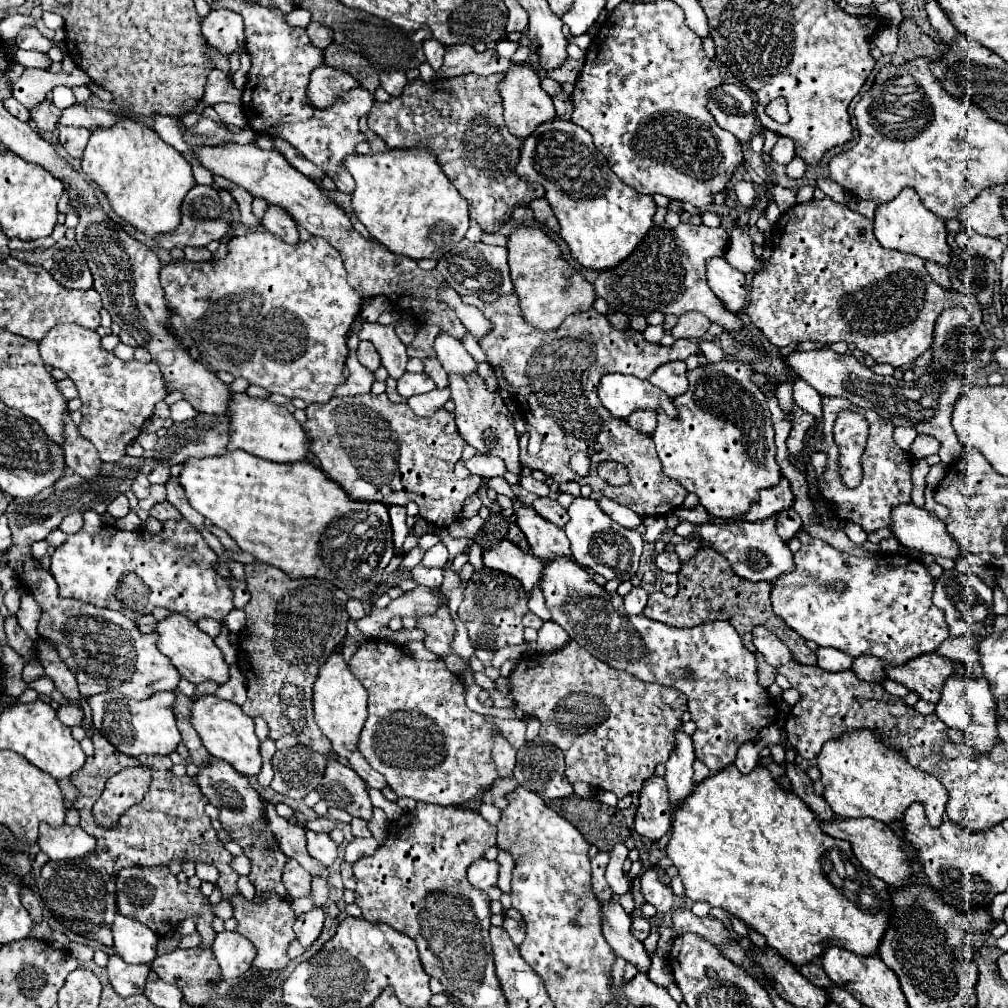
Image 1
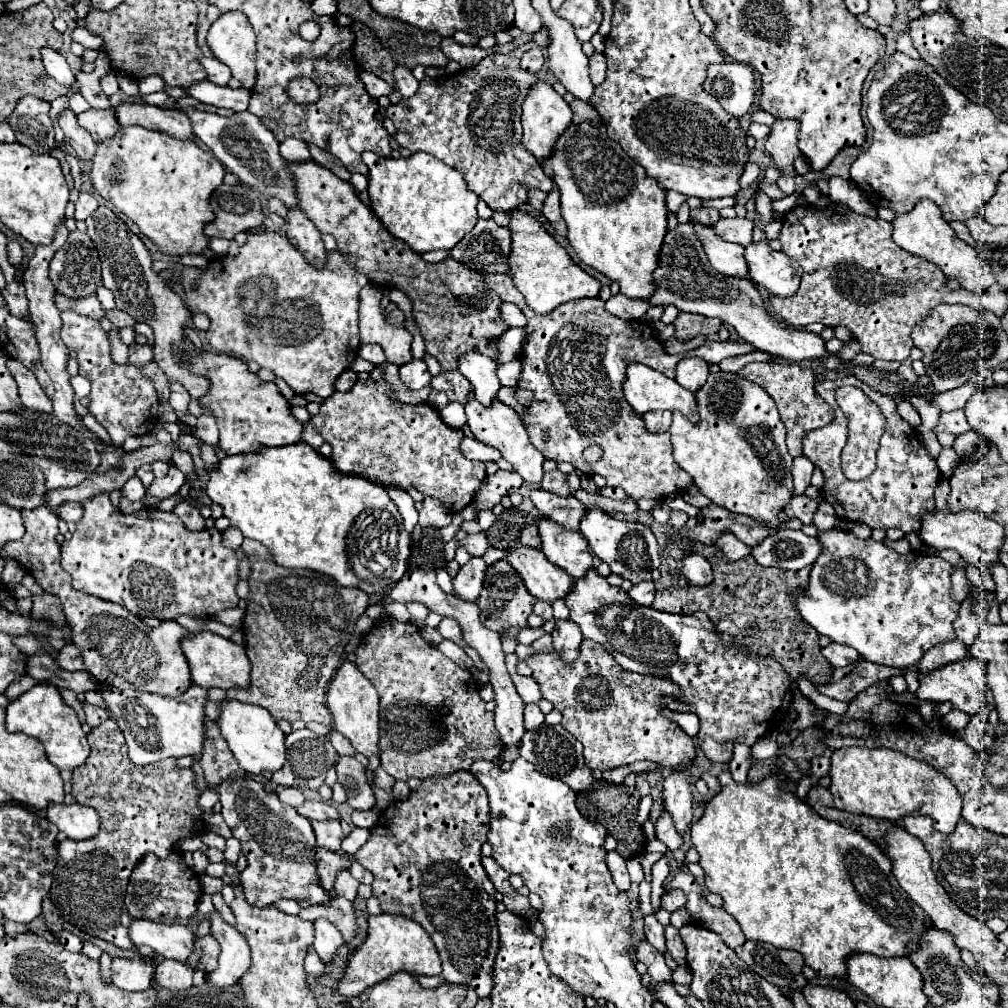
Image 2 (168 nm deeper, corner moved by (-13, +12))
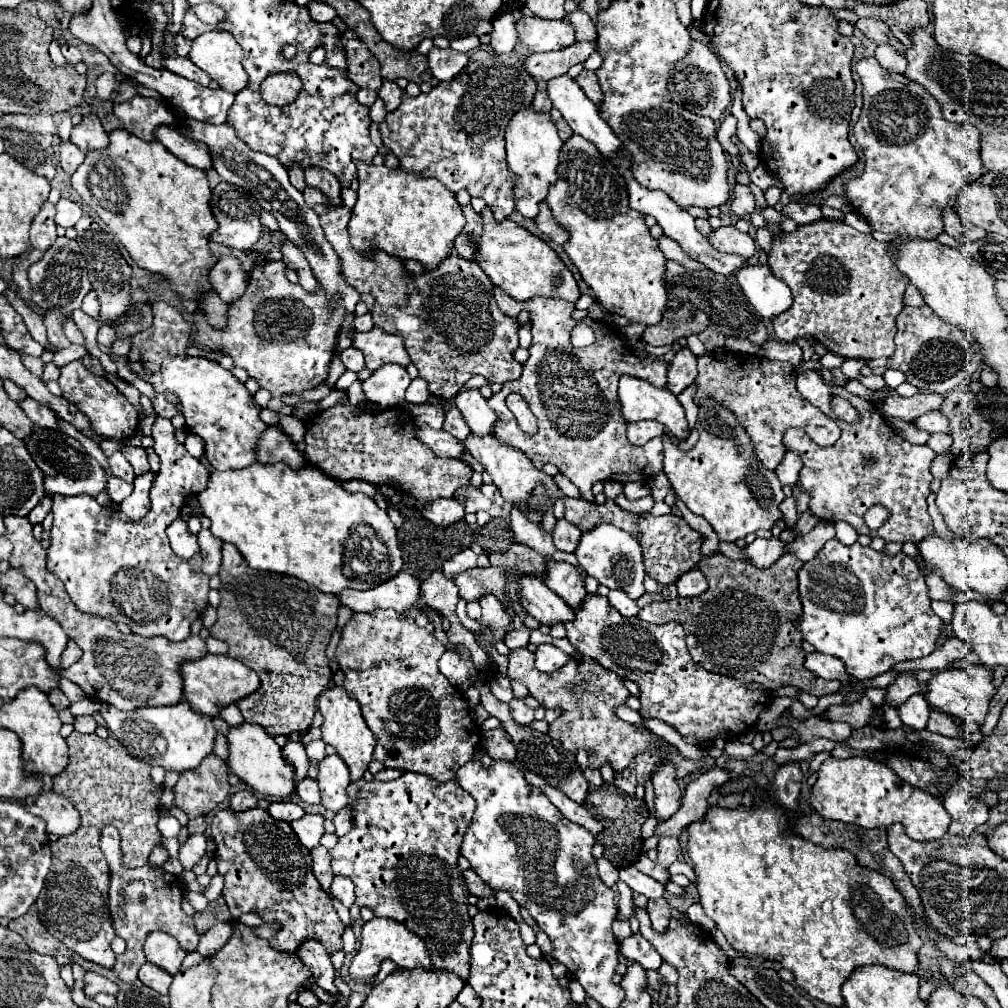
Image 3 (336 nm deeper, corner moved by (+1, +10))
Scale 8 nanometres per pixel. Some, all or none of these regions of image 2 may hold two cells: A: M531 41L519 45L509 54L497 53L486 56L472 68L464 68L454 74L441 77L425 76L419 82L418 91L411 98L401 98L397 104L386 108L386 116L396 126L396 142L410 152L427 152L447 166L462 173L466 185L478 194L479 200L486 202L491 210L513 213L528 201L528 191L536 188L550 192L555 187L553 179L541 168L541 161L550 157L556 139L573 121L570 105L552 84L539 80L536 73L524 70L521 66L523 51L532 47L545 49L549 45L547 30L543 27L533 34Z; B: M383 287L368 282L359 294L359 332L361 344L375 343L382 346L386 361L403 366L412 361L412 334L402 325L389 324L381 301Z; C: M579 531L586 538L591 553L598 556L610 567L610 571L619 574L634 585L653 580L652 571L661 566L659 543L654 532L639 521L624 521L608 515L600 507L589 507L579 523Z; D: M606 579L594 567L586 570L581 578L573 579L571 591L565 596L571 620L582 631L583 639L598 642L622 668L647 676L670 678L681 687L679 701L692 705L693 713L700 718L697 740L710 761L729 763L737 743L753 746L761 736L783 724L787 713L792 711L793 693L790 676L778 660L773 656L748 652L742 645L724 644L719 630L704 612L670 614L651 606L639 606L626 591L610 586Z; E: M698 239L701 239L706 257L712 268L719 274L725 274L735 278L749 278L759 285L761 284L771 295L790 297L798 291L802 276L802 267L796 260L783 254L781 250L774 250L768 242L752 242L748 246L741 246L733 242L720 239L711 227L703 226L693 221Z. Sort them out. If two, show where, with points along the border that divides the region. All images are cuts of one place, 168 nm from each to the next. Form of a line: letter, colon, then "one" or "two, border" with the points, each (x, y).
A: two, border (538, 78), (526, 90), (520, 106), (520, 125), (521, 143), (540, 161)
B: one
C: one
D: one
E: two, border (745, 246), (743, 257), (747, 264), (749, 277)

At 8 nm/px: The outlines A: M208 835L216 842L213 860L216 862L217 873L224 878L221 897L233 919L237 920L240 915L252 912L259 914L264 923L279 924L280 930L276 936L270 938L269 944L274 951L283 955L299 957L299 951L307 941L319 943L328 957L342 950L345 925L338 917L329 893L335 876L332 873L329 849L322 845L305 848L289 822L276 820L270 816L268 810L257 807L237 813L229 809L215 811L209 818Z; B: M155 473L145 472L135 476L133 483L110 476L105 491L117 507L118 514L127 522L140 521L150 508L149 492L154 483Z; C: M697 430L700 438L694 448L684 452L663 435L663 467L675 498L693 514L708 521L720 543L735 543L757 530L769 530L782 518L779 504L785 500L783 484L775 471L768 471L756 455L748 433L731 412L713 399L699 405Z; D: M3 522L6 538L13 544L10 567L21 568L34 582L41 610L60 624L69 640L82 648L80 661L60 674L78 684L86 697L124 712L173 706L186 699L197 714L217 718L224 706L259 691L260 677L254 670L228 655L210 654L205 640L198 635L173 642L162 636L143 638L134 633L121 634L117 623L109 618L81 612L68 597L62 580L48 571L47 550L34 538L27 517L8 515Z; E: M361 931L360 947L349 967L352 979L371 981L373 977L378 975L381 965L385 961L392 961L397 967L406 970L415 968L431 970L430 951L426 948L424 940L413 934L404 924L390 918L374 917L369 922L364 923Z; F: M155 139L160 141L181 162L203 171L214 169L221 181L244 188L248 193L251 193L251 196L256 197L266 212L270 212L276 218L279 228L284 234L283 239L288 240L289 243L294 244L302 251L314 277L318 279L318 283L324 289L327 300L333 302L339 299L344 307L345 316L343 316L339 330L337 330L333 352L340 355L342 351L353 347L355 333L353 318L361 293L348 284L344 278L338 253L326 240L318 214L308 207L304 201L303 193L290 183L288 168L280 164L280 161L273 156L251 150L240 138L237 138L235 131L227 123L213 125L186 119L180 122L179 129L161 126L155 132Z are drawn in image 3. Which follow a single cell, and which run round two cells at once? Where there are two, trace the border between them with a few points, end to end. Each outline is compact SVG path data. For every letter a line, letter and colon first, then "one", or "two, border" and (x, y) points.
A: two, border (311, 849), (310, 856), (313, 875), (317, 882), (328, 892)
B: two, border (133, 483), (131, 492), (117, 507)
C: one
D: two, border (209, 653), (197, 659), (187, 660), (180, 667), (184, 698)
E: one
F: two, border (179, 129), (183, 135), (201, 141), (210, 148), (213, 168)

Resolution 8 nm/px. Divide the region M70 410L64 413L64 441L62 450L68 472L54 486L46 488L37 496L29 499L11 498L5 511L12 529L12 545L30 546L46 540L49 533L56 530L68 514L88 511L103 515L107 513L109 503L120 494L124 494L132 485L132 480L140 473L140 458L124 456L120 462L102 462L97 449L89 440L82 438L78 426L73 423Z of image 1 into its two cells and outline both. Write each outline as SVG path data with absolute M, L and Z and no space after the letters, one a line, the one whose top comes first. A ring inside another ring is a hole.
M70 410L64 413L64 441L62 450L69 472L92 479L100 473L102 461L99 459L97 449L89 440L82 438L78 432L78 426L73 423Z
M126 455L120 462L102 462L99 475L92 479L81 478L68 471L54 486L46 488L33 498L9 499L4 515L11 524L12 545L30 546L35 542L46 540L49 533L56 530L68 514L88 511L106 514L109 503L130 489L132 480L141 471L140 460Z

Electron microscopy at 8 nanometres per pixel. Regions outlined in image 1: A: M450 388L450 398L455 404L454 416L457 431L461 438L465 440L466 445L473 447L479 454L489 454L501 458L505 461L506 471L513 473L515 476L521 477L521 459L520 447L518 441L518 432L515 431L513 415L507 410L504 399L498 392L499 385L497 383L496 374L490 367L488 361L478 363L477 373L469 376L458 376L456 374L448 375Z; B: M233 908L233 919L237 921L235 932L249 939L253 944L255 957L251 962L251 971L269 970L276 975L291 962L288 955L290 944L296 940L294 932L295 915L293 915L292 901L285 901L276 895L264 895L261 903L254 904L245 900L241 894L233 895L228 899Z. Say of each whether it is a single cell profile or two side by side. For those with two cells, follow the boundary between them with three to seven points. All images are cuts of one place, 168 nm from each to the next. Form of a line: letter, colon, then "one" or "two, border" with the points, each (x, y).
A: two, border (476, 373), (482, 378), (488, 389), (493, 391), (497, 389)
B: one

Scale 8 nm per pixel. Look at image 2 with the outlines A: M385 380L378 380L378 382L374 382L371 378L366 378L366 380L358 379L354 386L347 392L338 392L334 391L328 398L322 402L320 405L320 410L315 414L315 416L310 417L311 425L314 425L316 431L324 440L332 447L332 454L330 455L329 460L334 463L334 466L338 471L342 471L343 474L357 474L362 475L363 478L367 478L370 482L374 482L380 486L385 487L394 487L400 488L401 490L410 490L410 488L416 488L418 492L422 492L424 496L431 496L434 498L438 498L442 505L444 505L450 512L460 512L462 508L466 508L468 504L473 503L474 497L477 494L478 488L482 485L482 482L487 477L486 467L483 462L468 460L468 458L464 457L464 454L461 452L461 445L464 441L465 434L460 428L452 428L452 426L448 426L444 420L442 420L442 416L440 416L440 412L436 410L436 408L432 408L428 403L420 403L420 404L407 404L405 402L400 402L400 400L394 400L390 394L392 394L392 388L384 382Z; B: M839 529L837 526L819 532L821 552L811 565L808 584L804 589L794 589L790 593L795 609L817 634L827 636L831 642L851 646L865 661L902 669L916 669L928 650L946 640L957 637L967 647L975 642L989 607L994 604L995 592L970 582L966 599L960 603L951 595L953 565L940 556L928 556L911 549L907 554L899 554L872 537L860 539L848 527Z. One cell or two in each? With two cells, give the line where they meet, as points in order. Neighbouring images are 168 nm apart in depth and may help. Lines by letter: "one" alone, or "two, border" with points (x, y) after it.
A: one
B: two, border (961, 603), (952, 623), (956, 636)

